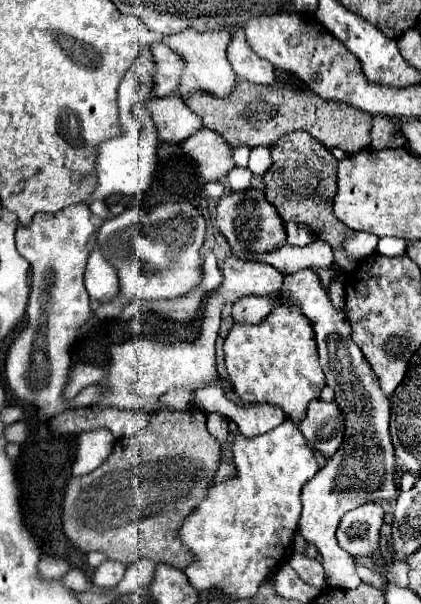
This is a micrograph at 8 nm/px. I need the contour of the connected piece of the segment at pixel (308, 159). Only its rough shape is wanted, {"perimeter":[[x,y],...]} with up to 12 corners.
{"perimeter":[[304,130],[270,150],[266,200],[282,220],[330,242],[334,262],[352,230],[332,214],[338,160]]}

